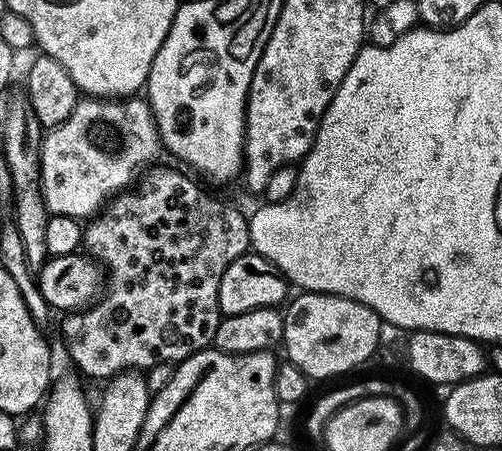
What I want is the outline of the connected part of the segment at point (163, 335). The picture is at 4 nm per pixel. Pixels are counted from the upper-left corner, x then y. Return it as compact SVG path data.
M155 166L150 169L134 185L133 190L124 190L114 197L96 215L94 218L86 221L83 230L82 247L104 269L107 273L105 276L105 291L102 293L98 302L92 303L90 306L80 311L68 311L62 318L63 320L63 340L67 343L67 352L71 355L71 360L80 368L78 371L84 377L92 376L95 380L106 382L118 372L126 372L128 370L148 370L158 363L179 364L185 358L189 358L193 354L203 351L204 348L212 347L215 339L215 331L221 319L219 310L218 292L221 290L221 277L224 276L225 270L229 270L229 262L233 262L237 258L241 258L251 248L251 226L248 217L243 216L243 212L239 208L234 208L231 204L226 204L223 200L218 200L215 196L210 196L203 188L198 188L189 177L186 171L178 172L175 168L159 168Z

